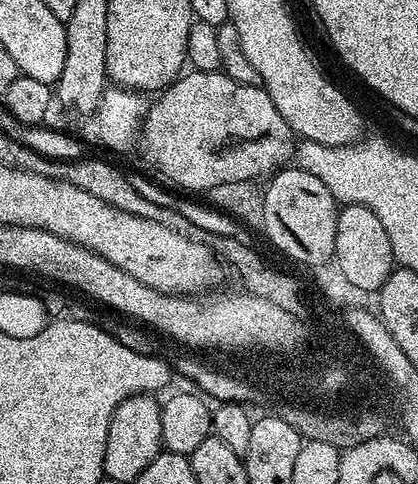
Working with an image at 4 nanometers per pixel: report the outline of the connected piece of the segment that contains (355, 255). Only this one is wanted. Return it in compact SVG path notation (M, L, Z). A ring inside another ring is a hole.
M343 205L337 219L337 243L335 244L334 264L339 264L339 273L352 290L360 289L363 293L378 294L379 288L389 279L397 262L389 235L381 227L381 219L368 205Z

